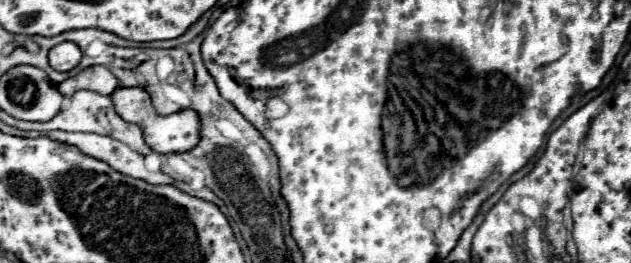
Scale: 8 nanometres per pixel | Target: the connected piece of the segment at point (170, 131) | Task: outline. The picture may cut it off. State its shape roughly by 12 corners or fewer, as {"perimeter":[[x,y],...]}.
{"perimeter":[[116,88],[116,112],[144,130],[160,154],[200,142],[200,116],[186,108],[154,110],[142,88]]}

